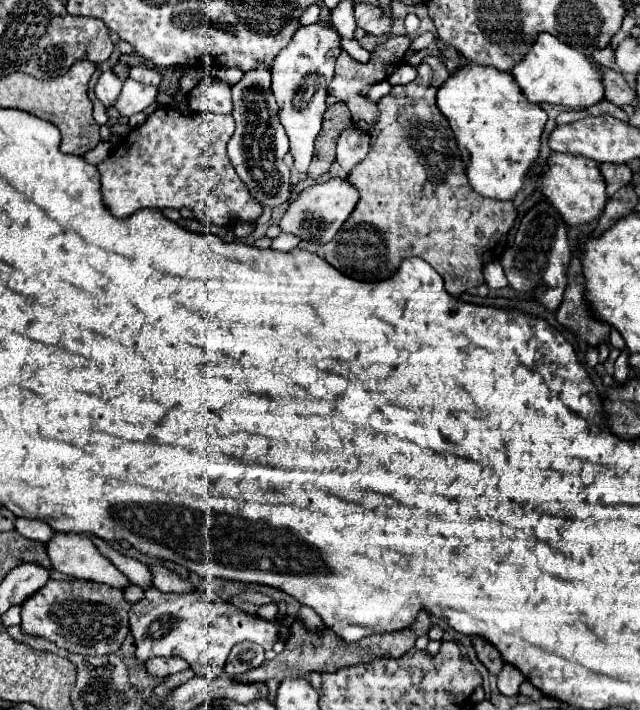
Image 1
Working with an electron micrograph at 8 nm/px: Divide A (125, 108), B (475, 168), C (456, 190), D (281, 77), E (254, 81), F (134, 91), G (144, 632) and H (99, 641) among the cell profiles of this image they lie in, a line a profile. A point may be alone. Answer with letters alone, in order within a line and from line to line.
A F
B
C
D
E
G
H

